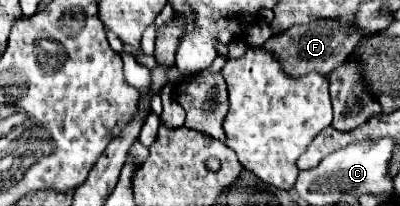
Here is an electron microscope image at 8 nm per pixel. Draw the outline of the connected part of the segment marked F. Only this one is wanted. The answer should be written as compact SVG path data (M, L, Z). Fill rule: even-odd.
M315 20L305 26L293 26L279 36L271 36L263 44L263 48L279 56L279 64L283 64L283 72L287 72L287 76L303 76L313 70L319 72L321 76L327 76L333 68L337 68L347 60L347 56L353 52L359 40L361 40L359 32L355 30L343 32L337 20Z

